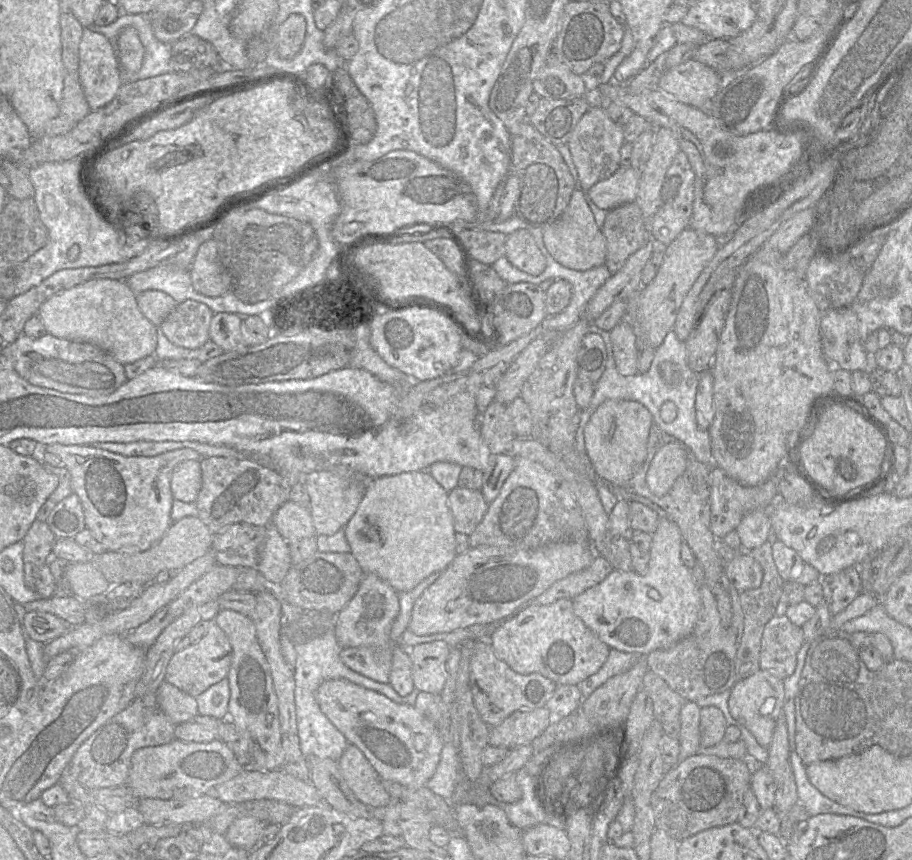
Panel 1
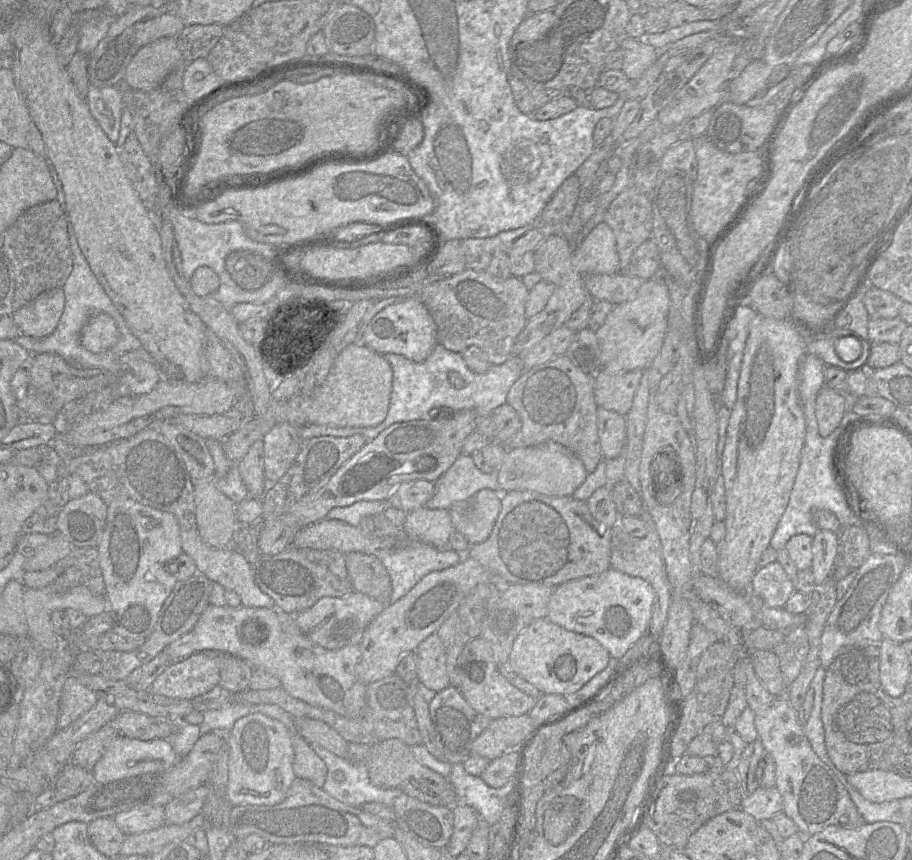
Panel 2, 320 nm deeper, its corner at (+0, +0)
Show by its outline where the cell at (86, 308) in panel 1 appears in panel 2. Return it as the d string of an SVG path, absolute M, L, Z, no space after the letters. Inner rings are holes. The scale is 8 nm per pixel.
M106 313L94 314L83 326L80 340L92 353L102 353L114 346L119 339L115 320Z

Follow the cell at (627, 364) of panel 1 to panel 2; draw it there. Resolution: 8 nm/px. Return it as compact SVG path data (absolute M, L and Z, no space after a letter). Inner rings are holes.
M601 368L594 375L594 397L598 407L626 416L632 406L643 370Z

